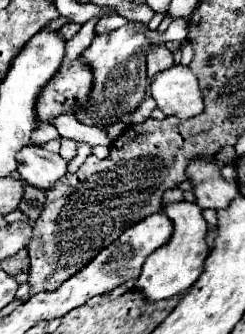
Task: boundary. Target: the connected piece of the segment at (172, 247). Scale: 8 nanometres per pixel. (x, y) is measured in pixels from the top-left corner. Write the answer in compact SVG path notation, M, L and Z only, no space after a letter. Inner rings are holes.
M168 202L168 204L164 204L164 212L172 220L174 232L164 246L160 246L158 250L154 250L148 256L148 260L142 266L138 286L136 286L150 302L166 300L166 298L186 292L194 284L194 280L200 278L200 274L204 270L206 254L210 252L208 242L206 242L208 224L202 216L202 208L198 208L192 202Z

